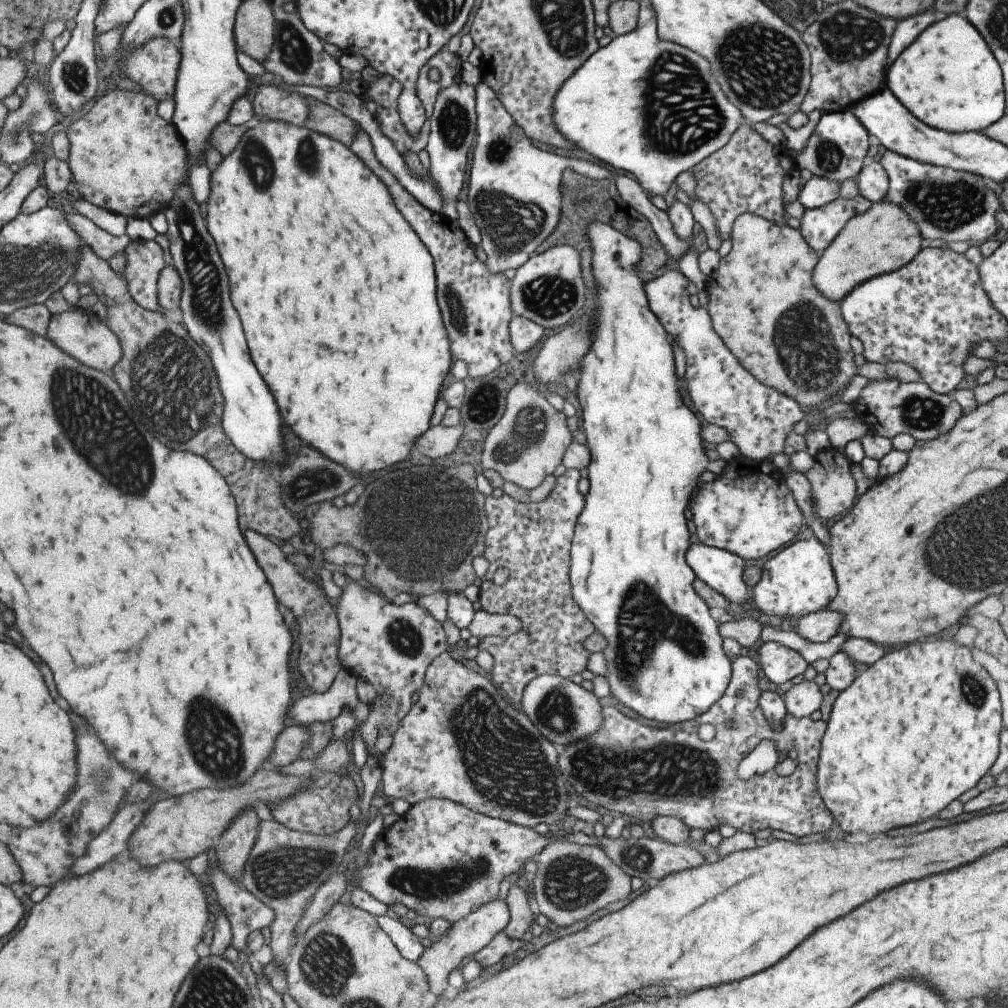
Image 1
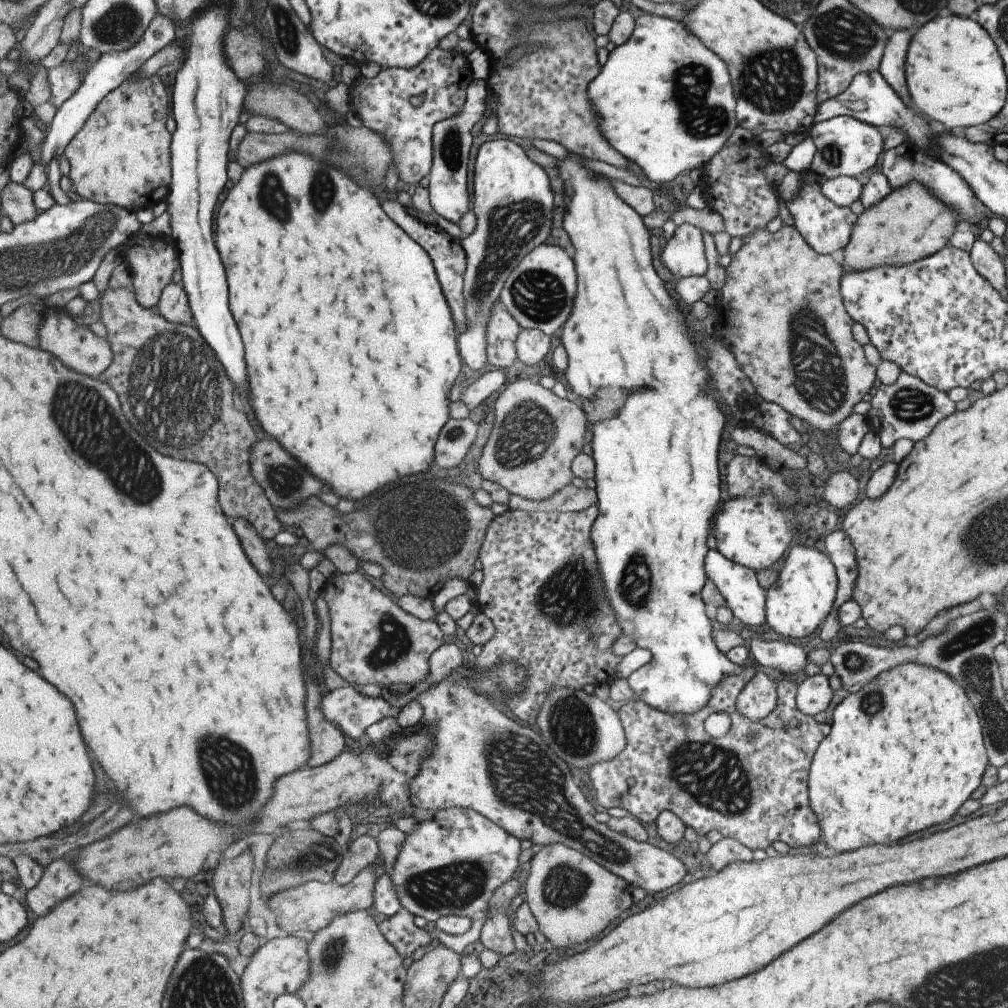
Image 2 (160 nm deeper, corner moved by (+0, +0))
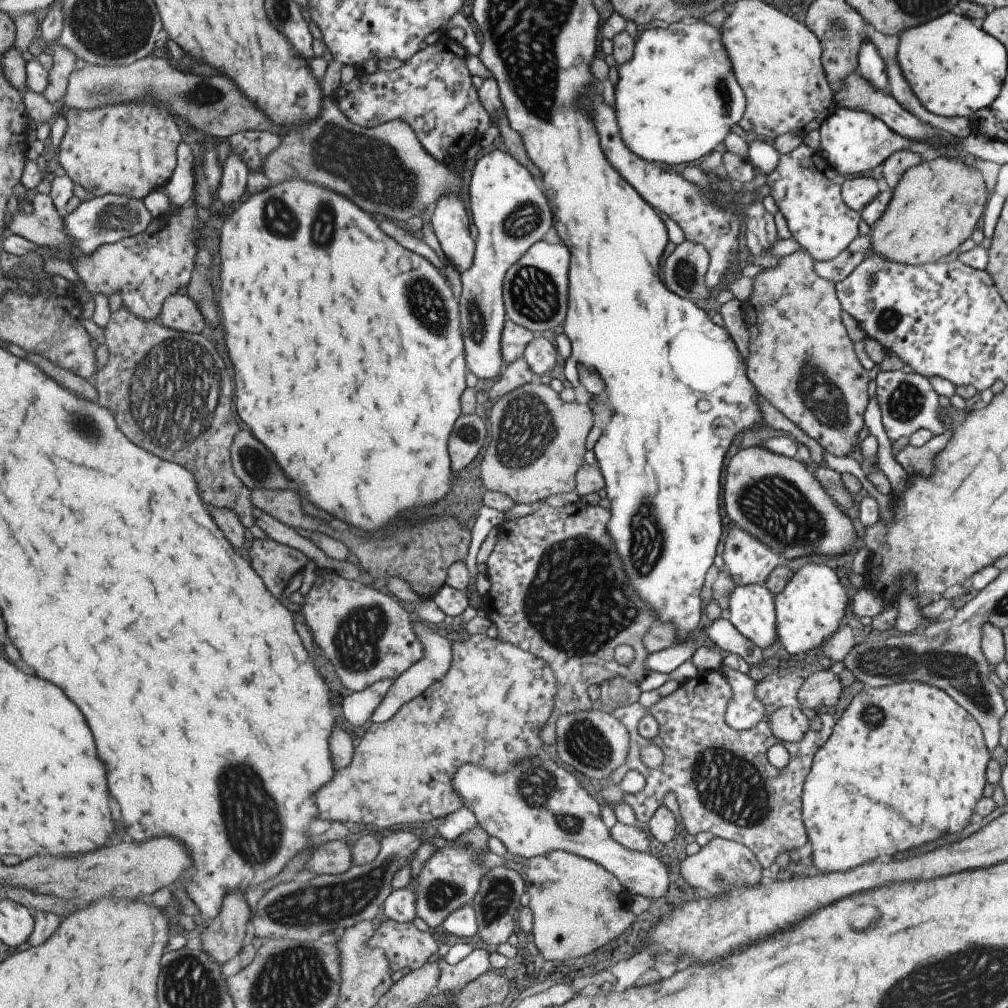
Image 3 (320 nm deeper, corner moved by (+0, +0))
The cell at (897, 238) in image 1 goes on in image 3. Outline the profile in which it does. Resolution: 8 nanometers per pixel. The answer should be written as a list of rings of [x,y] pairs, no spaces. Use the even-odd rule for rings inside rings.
[[[937,153],[935,158],[904,170],[892,188],[883,214],[870,227],[873,253],[906,265],[936,263],[971,236],[985,200],[985,182],[973,161]]]

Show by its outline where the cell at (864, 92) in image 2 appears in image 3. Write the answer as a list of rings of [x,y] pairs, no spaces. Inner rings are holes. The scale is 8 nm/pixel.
[[[863,41],[857,53],[856,72],[869,84],[885,91],[887,86],[886,66],[873,43]]]

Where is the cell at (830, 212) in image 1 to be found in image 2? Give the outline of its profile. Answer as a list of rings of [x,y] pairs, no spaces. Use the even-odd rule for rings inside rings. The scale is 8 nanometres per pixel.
[[[805,170],[800,183],[801,186],[799,186],[795,197],[786,202],[786,208],[793,219],[792,227],[817,254],[828,255],[835,250],[842,250],[848,243],[856,215],[849,207],[833,204],[821,192],[820,180],[811,176],[811,170]]]

